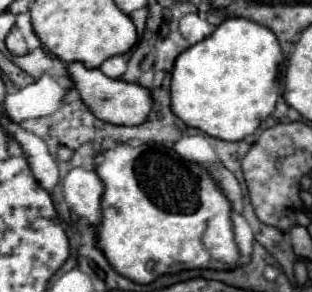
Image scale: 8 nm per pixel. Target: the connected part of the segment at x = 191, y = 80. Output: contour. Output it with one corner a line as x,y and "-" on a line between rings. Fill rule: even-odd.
225,19
213,35
209,35
207,39
191,45
187,51
183,51
177,61
175,61
175,69
173,69
173,79
171,79
171,111
189,127
195,127
195,129
201,129
203,133
215,137
215,139
223,139
223,141
241,141
249,135
253,135
257,131
257,127
261,125
261,121
265,121
273,109
275,109
275,101
277,101
277,69
279,69
279,63
283,61
283,55
281,55
281,47
279,47
279,41
277,37
267,31
267,27
259,25
259,23
251,23
249,19

